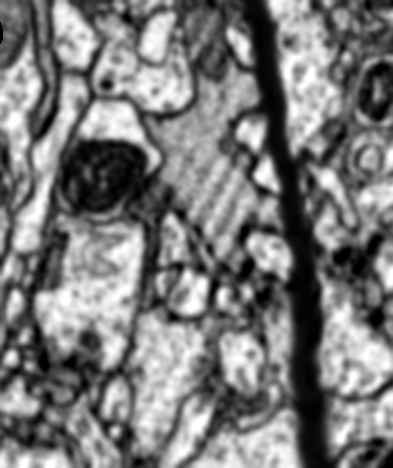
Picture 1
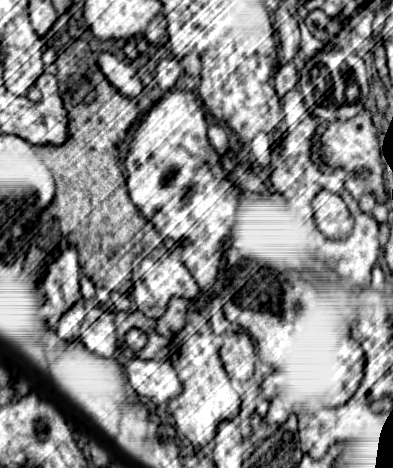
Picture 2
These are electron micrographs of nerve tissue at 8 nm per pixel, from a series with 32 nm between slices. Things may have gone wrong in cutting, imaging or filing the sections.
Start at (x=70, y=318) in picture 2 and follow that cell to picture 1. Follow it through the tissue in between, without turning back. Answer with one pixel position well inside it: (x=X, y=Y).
(x=165, y=279)

